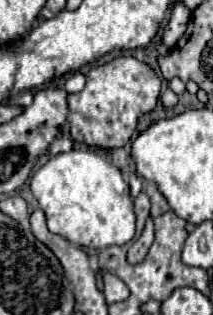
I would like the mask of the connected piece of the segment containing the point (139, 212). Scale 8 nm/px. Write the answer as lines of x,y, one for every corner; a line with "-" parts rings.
140,191
140,195
134,199
134,207
136,207
136,217
138,217
138,223
136,223
136,229
138,229
136,237
138,237
144,229
146,219
150,217
150,199
148,199
146,191

